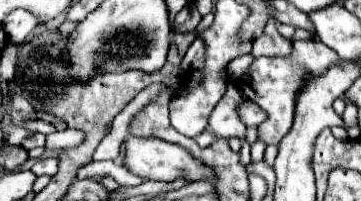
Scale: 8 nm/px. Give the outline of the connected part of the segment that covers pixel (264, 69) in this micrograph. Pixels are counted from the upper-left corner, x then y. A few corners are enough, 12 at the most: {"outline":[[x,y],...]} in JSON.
{"outline":[[317,39],[293,55],[259,57],[239,88],[269,115],[259,139],[277,145],[291,129],[305,79],[339,65]]}

